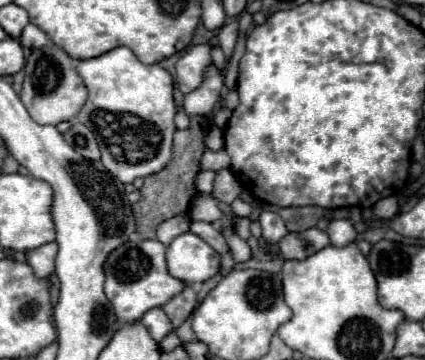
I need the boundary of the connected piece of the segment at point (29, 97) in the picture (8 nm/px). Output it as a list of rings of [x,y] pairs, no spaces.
[[[55,44],[33,48],[29,58],[31,60],[27,60],[25,64],[21,102],[25,104],[33,120],[37,120],[37,124],[53,124],[53,126],[57,126],[59,122],[75,120],[87,100],[87,88],[83,78],[75,70],[73,58]]]

